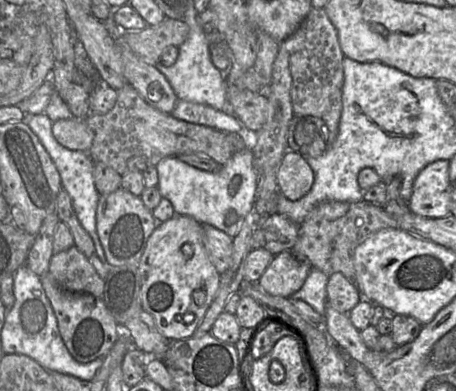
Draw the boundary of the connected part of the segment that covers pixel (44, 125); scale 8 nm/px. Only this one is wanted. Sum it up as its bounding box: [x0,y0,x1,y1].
[23,113,111,271]

